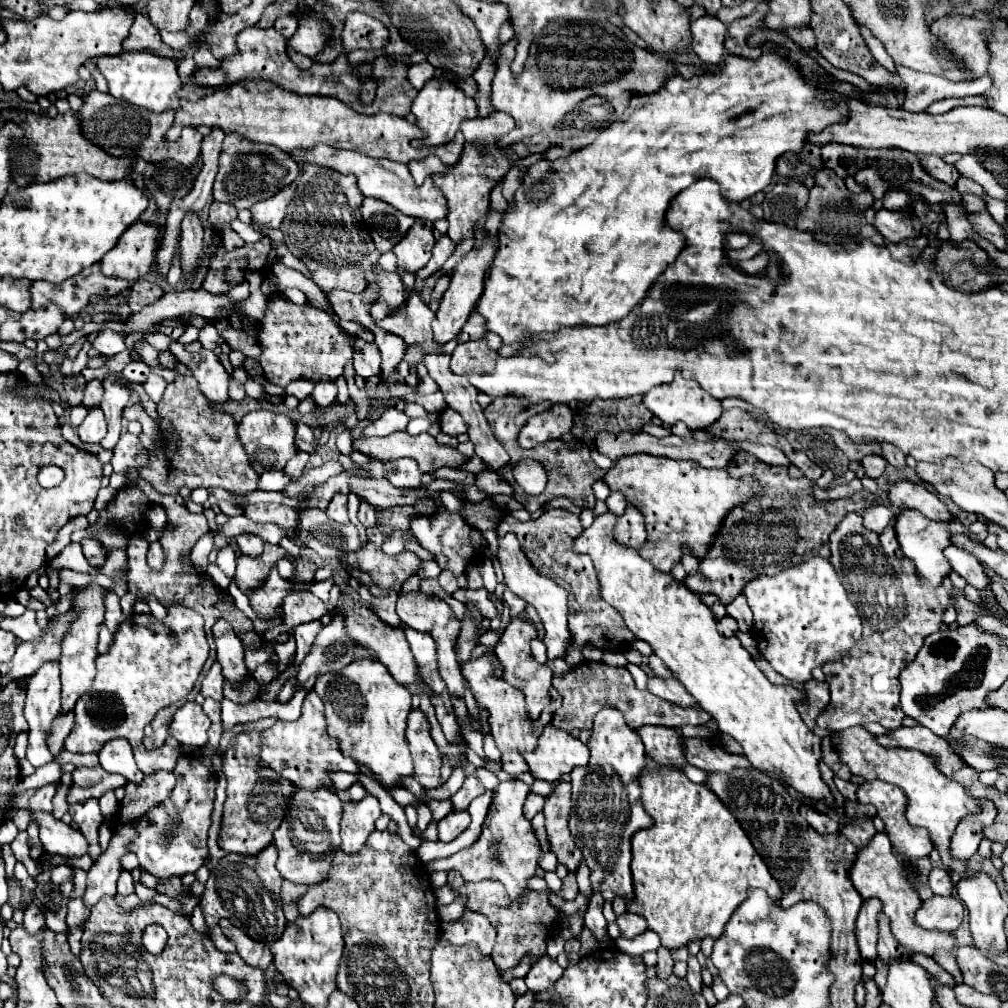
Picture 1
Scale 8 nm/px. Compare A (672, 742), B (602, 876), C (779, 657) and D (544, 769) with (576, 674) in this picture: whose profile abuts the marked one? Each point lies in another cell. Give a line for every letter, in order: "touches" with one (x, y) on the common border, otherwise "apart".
A: touches (658, 725)
B: touches (621, 712)
C: apart
D: touches (561, 728)

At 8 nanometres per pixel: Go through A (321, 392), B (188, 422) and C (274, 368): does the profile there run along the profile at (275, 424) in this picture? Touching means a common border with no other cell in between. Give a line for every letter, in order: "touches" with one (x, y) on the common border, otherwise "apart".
A: apart
B: touches (244, 452)
C: apart

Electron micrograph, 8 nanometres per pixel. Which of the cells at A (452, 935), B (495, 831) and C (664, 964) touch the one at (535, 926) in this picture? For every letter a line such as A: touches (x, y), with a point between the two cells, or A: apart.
A: touches (489, 922)
B: touches (489, 880)
C: apart

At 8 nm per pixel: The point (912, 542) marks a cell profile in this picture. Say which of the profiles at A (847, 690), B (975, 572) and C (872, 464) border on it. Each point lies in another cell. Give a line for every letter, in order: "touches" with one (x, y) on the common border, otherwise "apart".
A: touches (919, 575)
B: touches (945, 557)
C: apart

